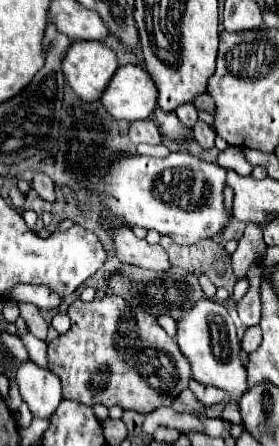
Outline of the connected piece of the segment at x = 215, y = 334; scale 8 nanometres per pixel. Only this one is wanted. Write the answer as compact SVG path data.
M200 299L190 311L186 311L178 319L176 343L182 355L190 361L192 379L204 385L214 385L218 389L230 391L234 399L238 399L246 391L246 369L242 367L238 357L240 341L236 337L236 327L232 323L232 317L228 315L222 303L212 299Z

